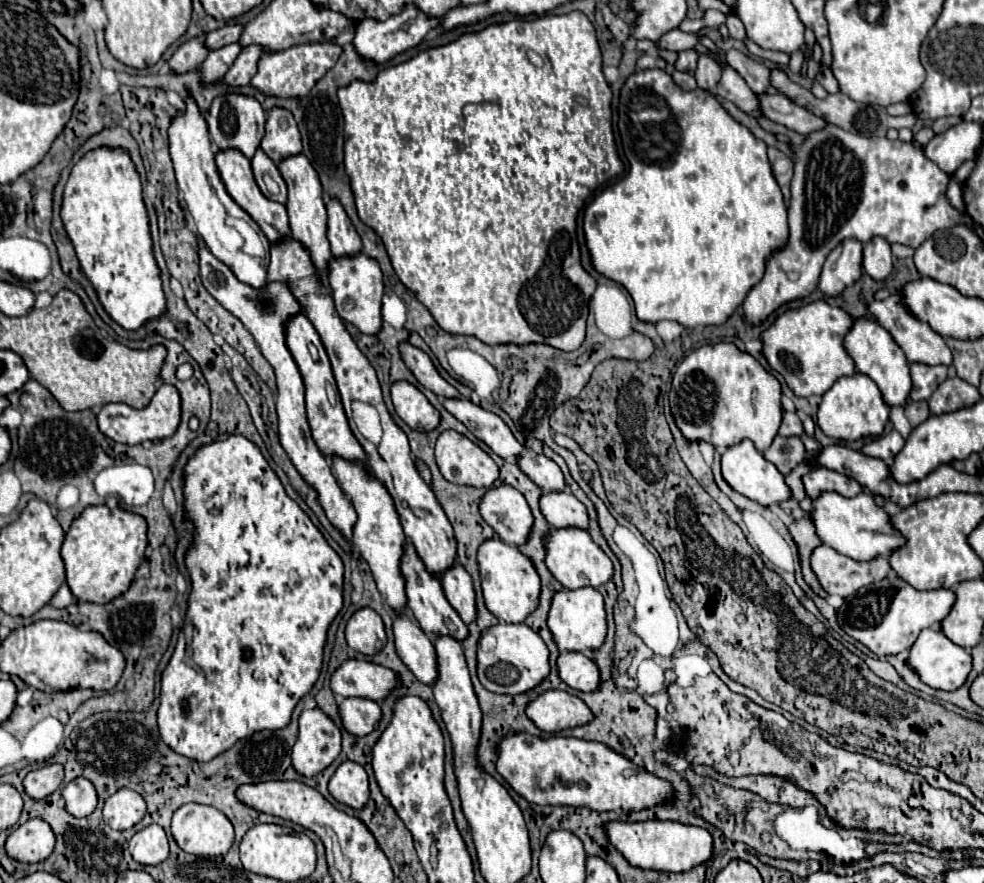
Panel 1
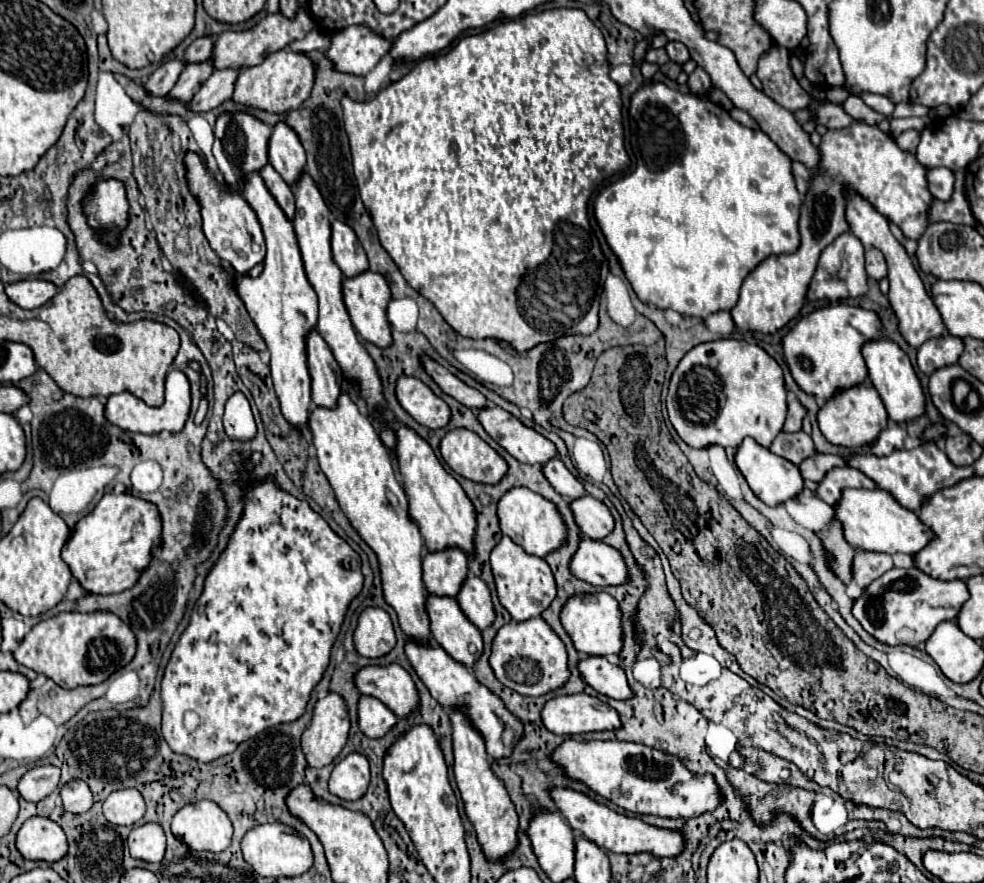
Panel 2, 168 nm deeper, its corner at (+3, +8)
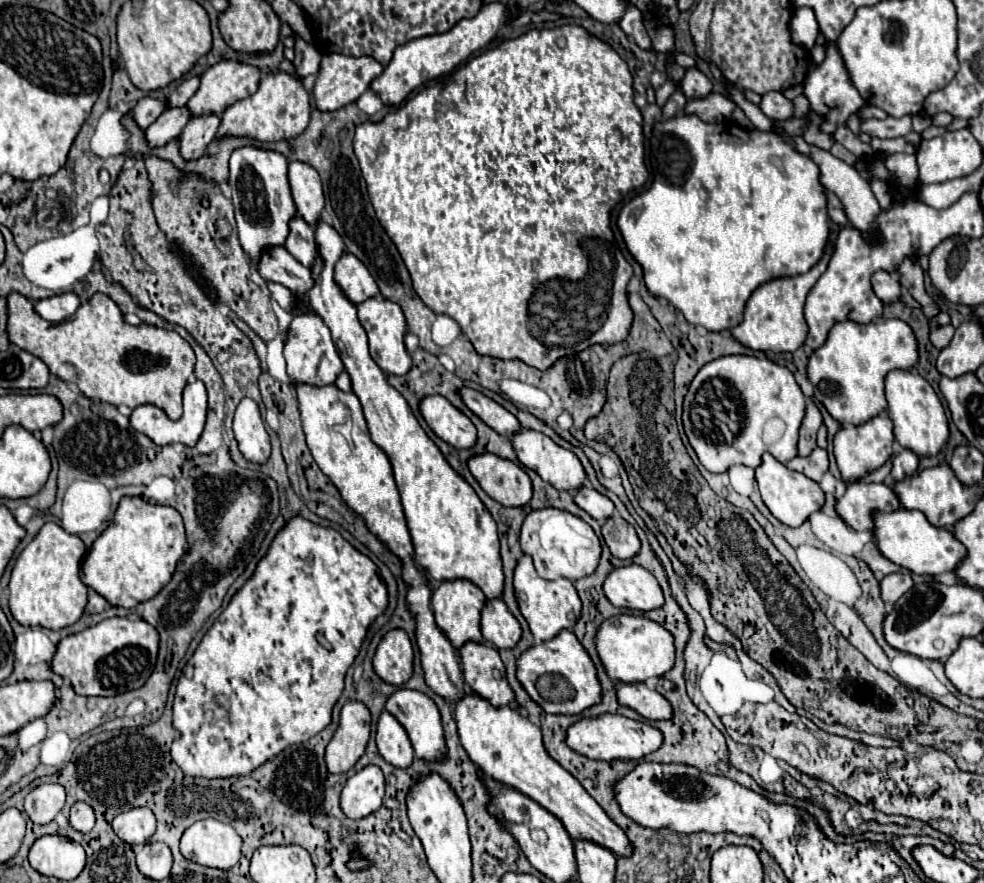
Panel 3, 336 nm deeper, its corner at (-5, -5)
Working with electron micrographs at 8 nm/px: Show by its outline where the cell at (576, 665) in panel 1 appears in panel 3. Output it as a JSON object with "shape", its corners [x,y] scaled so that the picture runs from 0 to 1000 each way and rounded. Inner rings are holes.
{"shape":[[[626,772],[626,788],[632,800],[646,804],[657,815],[677,815],[683,813],[681,795],[671,788],[667,781],[661,781],[654,772],[652,775],[632,775]]]}

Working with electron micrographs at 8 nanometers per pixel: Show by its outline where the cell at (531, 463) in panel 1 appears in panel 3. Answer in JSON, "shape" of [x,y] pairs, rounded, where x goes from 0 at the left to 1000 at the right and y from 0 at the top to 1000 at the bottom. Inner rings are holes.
{"shape":[[[591,550],[591,553],[583,559],[583,569],[585,569],[591,578],[596,578],[604,589],[608,589],[610,593],[612,593],[618,584],[624,582],[624,571],[622,571],[616,562],[608,559],[602,550]]]}

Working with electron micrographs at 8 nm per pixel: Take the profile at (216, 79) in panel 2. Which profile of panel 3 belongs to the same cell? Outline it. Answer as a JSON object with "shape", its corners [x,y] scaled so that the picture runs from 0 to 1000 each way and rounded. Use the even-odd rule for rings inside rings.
{"shape":[[[197,131],[183,152],[183,172],[189,181],[201,181],[211,161],[220,154],[224,143],[224,131]]]}

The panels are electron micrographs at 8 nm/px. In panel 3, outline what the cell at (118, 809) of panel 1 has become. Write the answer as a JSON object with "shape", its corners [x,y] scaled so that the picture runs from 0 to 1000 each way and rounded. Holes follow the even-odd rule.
{"shape":[[[134,915],[124,920],[114,931],[116,942],[130,956],[146,956],[159,940],[159,926],[152,915]]]}

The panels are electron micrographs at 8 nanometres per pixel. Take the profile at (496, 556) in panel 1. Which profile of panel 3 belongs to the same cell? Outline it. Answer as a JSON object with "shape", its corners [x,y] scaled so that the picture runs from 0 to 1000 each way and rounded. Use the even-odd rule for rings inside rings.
{"shape":[[[530,630],[522,643],[522,675],[526,682],[526,689],[530,693],[530,698],[535,700],[539,716],[543,720],[543,727],[555,727],[559,723],[563,723],[569,713],[573,711],[581,711],[583,704],[589,698],[589,677],[581,664],[579,657],[575,655],[567,655],[567,657],[553,657],[547,652],[541,632],[539,630]]]}

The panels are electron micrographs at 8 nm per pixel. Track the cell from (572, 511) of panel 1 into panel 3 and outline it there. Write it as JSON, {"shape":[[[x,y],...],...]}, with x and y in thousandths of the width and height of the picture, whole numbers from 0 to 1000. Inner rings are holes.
{"shape":[[[630,582],[620,584],[620,589],[612,593],[612,609],[620,621],[622,630],[632,634],[642,632],[650,623],[650,612],[644,598],[636,589],[632,589]]]}

